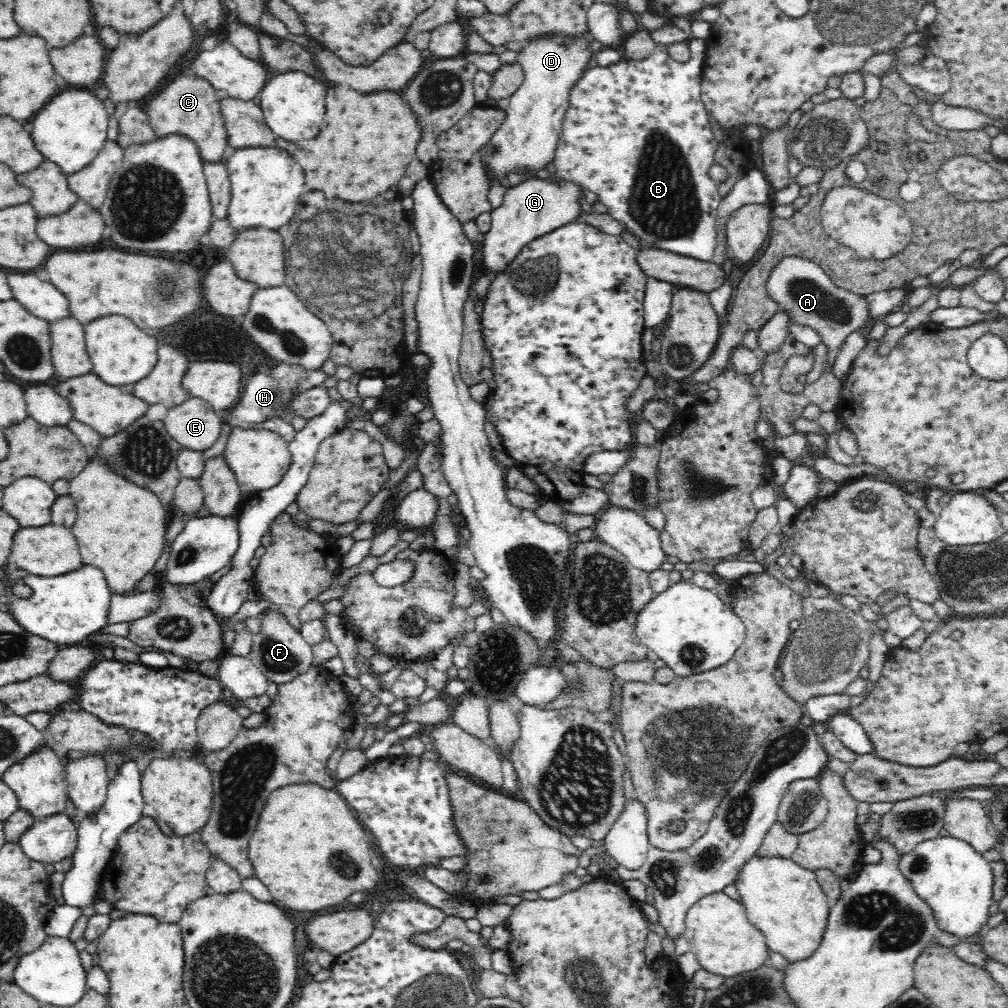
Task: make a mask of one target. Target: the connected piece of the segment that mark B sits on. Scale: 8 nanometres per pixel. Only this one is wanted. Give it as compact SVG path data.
M696 38L692 44L691 58L688 62L678 62L674 60L667 50L655 50L644 60L634 60L629 57L622 58L617 63L602 67L588 68L584 76L572 86L570 90L570 106L566 110L562 128L560 131L558 146L556 146L554 164L556 170L552 175L549 172L539 172L538 178L549 178L553 182L574 182L580 187L590 190L597 195L599 202L608 208L608 213L618 222L621 222L626 230L631 232L643 246L656 247L659 249L675 252L682 256L689 256L693 259L710 261L716 248L716 228L717 206L722 200L718 193L718 186L710 177L708 170L715 164L715 154L717 142L712 132L710 124L710 112L701 101L701 82L706 58L706 44L704 39Z

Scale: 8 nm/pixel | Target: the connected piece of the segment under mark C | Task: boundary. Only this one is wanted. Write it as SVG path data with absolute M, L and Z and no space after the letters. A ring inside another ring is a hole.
M191 73L174 78L156 98L152 98L145 113L157 137L171 134L188 137L198 145L198 152L204 162L215 163L222 159L228 135L216 89L208 80Z

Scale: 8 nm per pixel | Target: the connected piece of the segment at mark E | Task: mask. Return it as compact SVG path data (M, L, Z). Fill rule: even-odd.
M195 397L170 409L163 424L182 448L195 452L211 448L223 432L218 414L206 402Z

